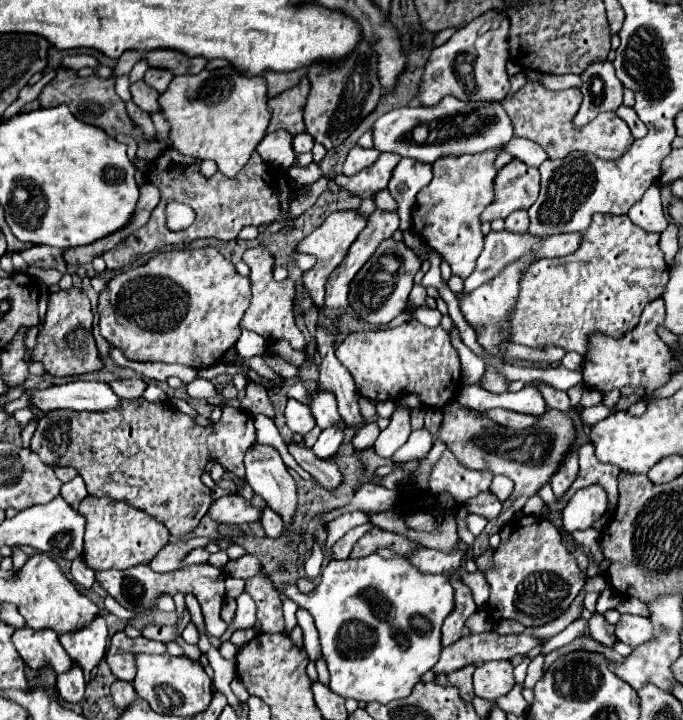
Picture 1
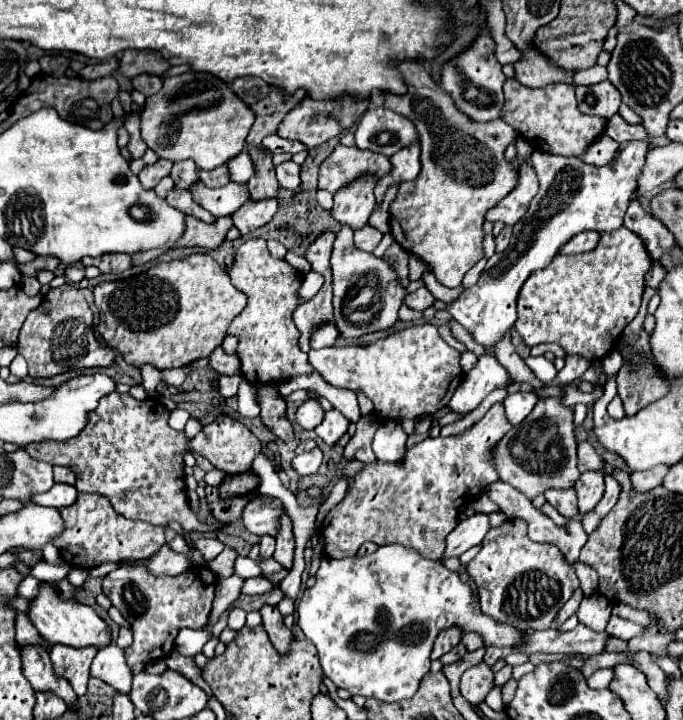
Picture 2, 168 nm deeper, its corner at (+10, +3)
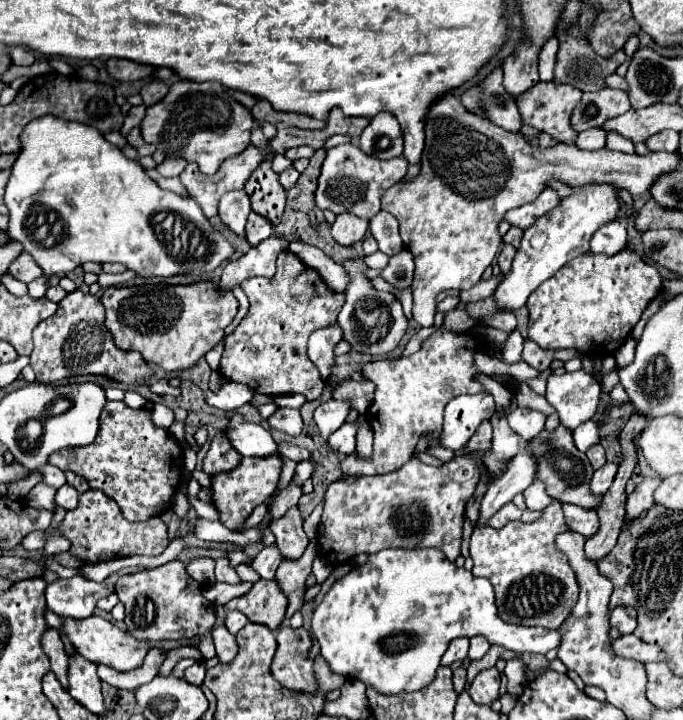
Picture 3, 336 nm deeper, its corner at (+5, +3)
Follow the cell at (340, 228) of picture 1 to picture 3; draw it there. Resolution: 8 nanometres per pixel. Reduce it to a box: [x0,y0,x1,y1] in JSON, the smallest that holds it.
[309,325,343,381]

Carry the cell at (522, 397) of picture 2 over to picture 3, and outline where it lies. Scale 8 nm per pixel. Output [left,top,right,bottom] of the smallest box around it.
[507,407,545,443]

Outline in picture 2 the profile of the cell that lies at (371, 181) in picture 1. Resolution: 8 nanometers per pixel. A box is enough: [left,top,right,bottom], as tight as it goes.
[332,173,376,229]

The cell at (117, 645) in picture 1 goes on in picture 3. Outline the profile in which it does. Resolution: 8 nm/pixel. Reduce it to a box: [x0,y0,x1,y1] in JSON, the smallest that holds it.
[117,561,215,659]

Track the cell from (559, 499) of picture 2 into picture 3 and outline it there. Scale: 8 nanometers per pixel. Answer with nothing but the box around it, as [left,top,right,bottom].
[563,503,599,537]

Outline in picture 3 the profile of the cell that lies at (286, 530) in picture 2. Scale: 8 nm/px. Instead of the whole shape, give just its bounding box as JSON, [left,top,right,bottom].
[277,541,321,619]

